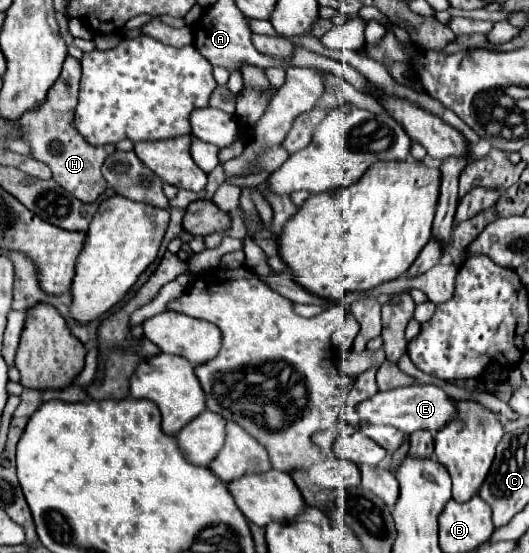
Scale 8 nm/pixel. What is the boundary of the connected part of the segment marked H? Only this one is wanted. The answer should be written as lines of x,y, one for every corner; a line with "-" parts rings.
67,56
63,70
59,74
59,80
49,88
47,100
39,104
39,108
33,108
31,112
25,112
19,118
19,126
23,128
23,140
31,146
31,156
45,162
51,172
53,180
63,186
67,192
71,192
75,198
83,202
93,202
97,196
107,188
105,178
101,176
101,164
105,158
115,152
113,144
107,146
91,146
83,140
83,136
73,126
73,112
77,106
77,92
79,92
79,78
81,78
81,64
77,58

